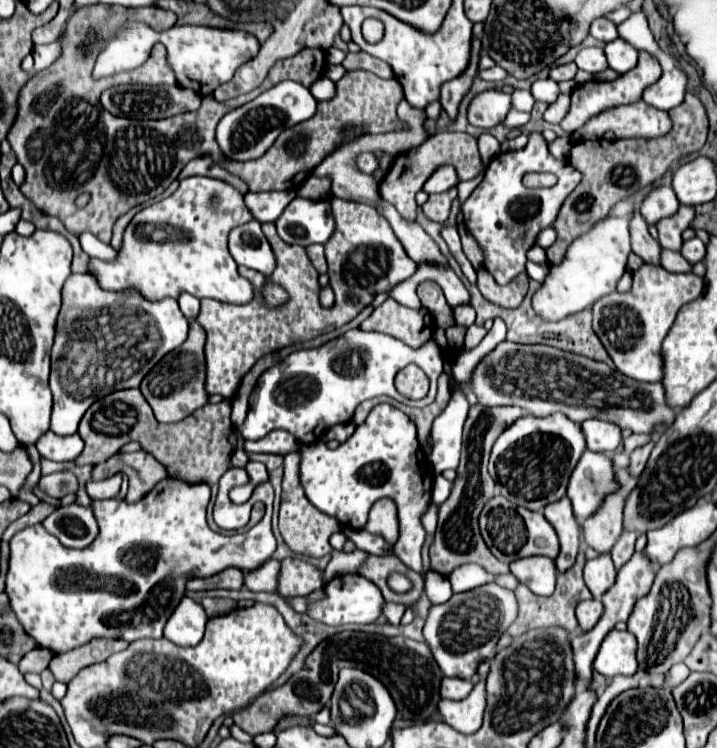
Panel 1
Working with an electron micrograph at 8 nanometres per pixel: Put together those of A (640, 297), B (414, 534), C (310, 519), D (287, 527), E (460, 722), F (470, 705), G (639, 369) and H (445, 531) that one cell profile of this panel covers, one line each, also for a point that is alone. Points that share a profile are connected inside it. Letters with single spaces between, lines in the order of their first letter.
A G
B
C D
E F
H

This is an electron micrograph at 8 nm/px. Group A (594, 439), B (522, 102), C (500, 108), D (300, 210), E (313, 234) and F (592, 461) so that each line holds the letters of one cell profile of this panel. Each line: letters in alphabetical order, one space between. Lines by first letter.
A
B
C
D E
F

